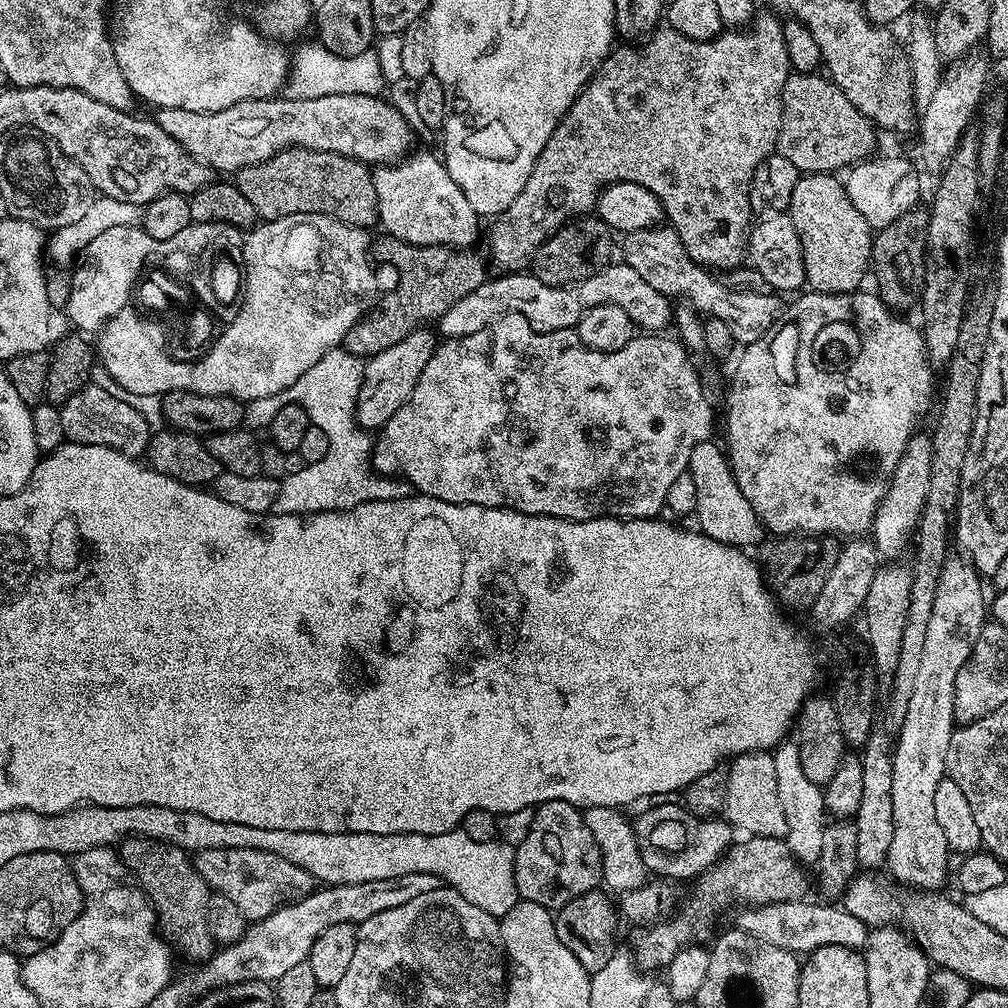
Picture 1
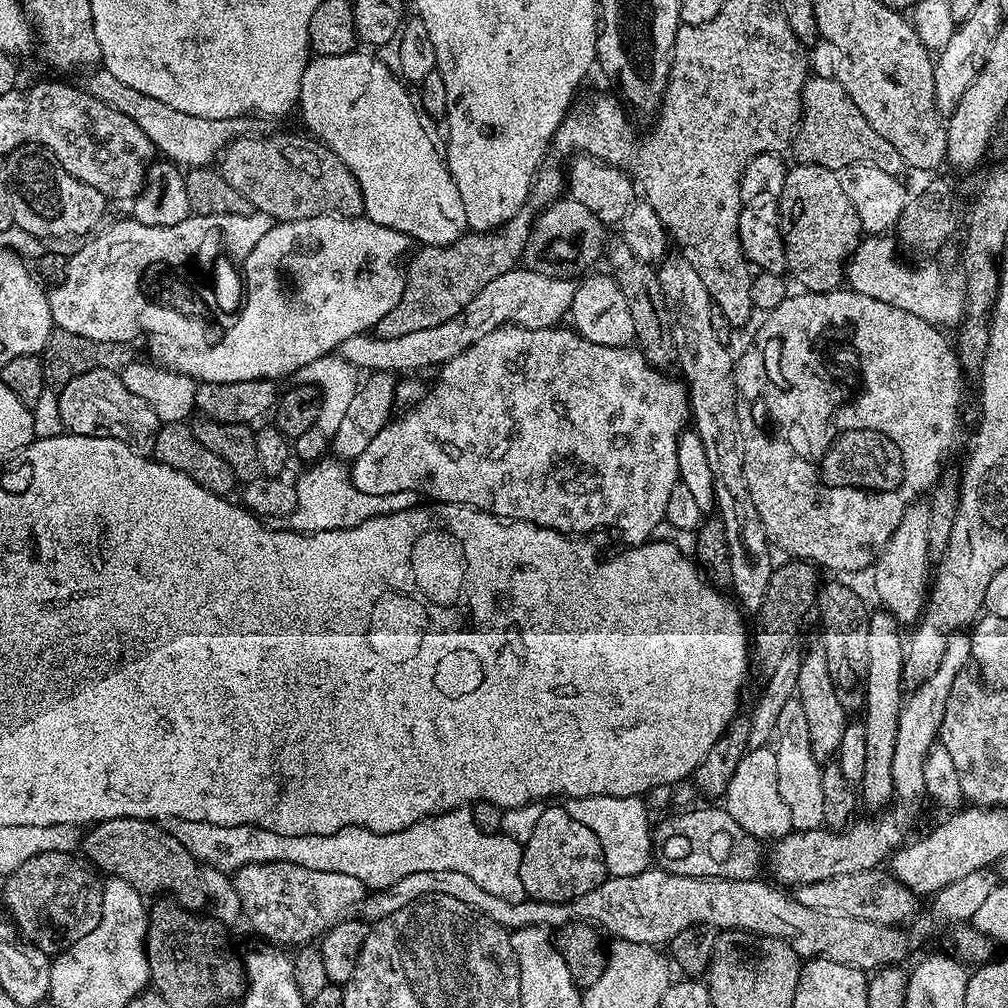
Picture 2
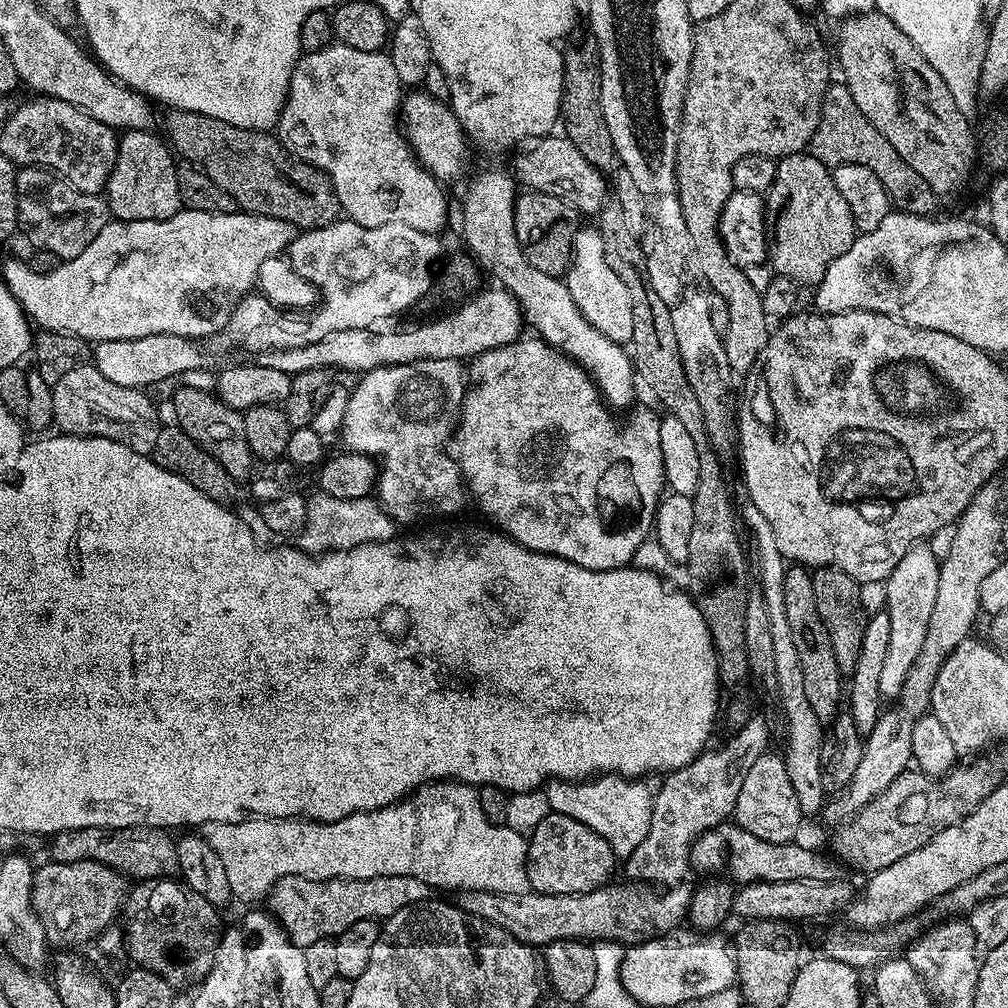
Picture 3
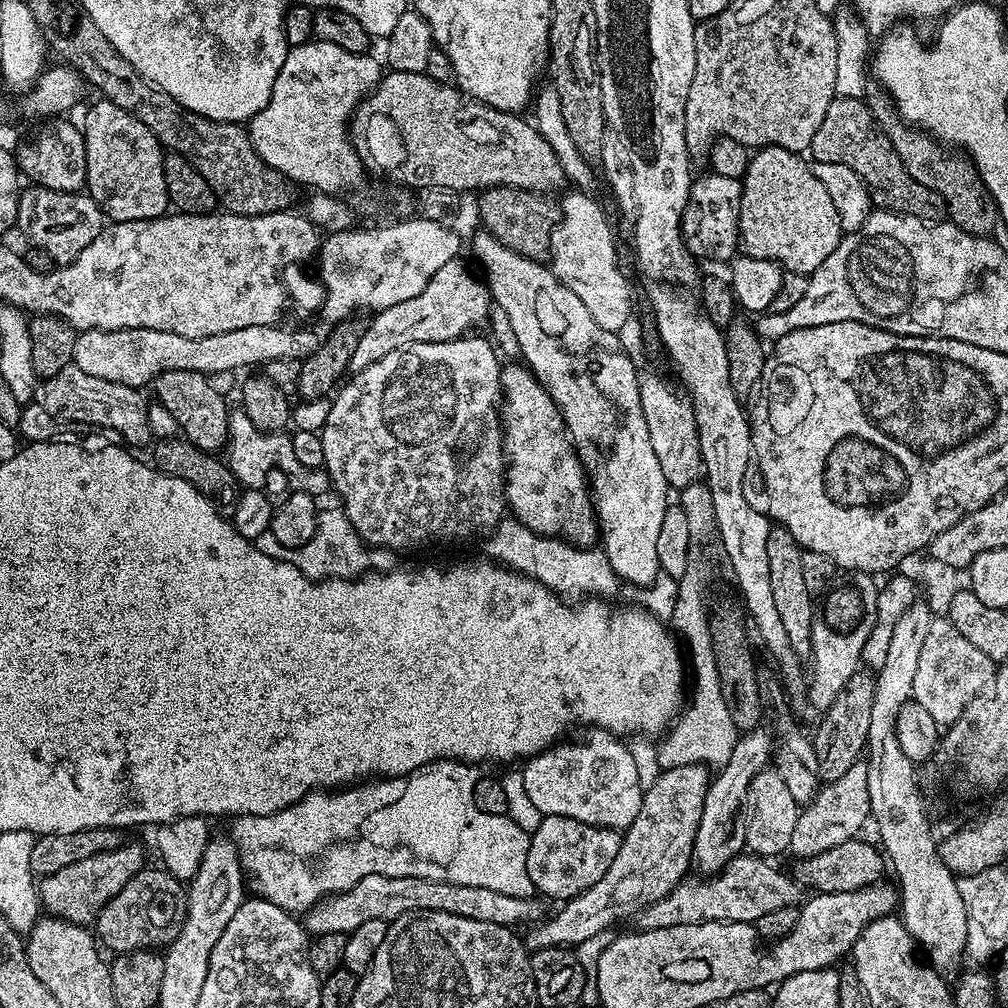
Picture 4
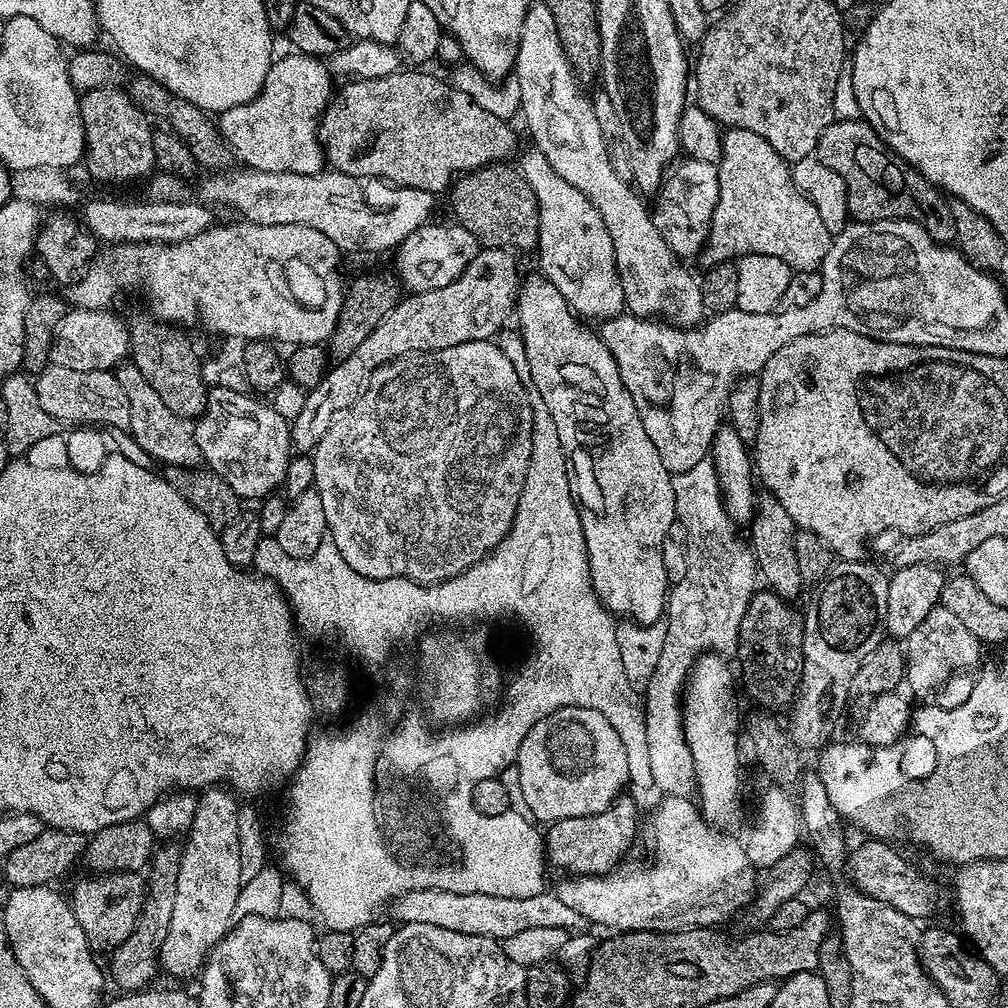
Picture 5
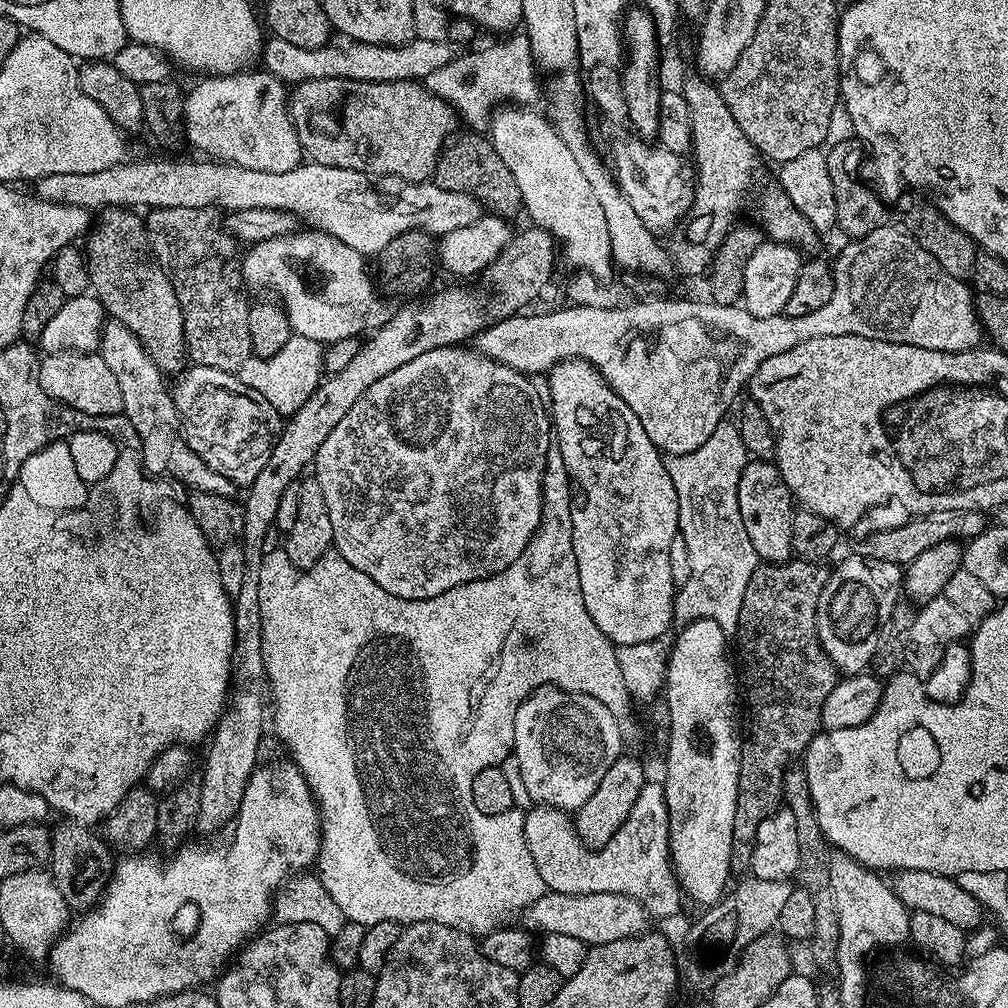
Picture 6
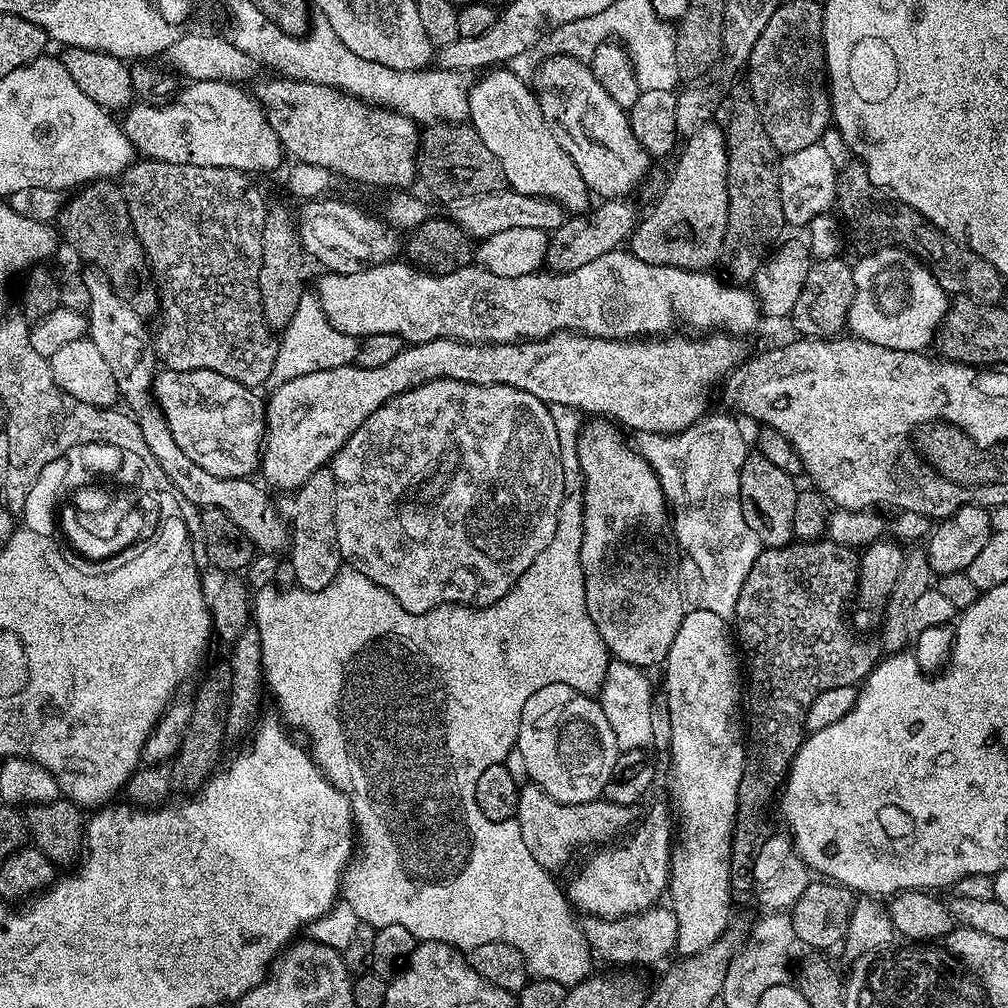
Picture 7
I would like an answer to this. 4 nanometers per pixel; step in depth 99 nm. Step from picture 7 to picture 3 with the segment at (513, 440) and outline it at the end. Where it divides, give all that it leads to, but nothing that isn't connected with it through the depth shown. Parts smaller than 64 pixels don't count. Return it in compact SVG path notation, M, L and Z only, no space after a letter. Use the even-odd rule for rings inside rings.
M434 358L433 360L419 360L418 362L406 362L405 364L395 364L394 366L382 366L369 372L363 373L360 380L348 393L348 405L344 411L344 421L340 423L338 435L344 439L344 448L349 452L360 452L363 456L371 456L378 461L378 475L376 478L375 495L378 503L384 511L396 521L397 525L416 524L419 520L432 520L435 516L456 516L464 508L464 503L469 503L470 493L465 485L464 476L460 468L452 459L446 445L458 423L460 408L464 405L464 393L466 391L466 368L459 360L447 360L446 358Z

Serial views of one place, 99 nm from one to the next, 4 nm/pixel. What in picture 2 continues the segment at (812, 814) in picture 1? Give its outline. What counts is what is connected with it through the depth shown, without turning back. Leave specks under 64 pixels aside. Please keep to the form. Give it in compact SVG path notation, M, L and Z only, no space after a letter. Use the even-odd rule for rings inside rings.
M793 698L782 706L778 713L778 726L774 737L774 751L778 758L778 790L786 806L790 809L790 822L798 832L814 830L824 824L822 814L822 767L821 761L814 758L810 750L810 729L806 723L806 714L802 702Z

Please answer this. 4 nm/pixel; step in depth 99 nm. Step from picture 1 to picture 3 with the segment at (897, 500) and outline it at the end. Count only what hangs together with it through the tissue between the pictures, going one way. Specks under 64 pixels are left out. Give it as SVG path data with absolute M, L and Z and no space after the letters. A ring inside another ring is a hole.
M927 543L913 544L912 549L902 554L902 562L894 566L884 588L886 611L890 620L889 650L886 652L885 665L879 675L879 692L889 700L899 697L905 676L910 666L922 654L922 642L926 642L926 630L930 626L930 613L934 610L934 598L938 598L938 574L940 561L928 548Z

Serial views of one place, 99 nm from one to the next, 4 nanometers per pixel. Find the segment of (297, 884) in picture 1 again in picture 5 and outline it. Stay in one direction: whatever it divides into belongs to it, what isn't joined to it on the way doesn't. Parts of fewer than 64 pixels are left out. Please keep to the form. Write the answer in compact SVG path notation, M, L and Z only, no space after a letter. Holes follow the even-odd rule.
M414 890L391 901L391 919L400 924L429 924L430 926L442 926L442 930L458 930L458 934L478 934L489 936L503 942L522 930L531 930L545 926L554 926L565 930L579 929L582 917L570 906L564 905L562 898L558 898L555 891L545 890L538 894L530 894L530 898L498 898L498 894L454 894L450 890Z

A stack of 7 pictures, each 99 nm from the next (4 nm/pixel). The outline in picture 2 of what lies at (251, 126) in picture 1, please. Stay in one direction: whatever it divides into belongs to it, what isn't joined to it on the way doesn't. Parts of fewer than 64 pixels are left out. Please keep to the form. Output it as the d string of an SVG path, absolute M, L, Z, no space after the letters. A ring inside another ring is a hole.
M96 71L91 73L93 76L86 83L86 90L94 98L114 106L118 114L126 114L126 118L130 118L130 122L134 122L134 126L138 126L146 138L150 138L157 153L177 166L189 169L215 165L220 153L235 137L249 135L250 120L247 116L240 116L237 120L211 120L198 118L194 114L182 114L182 110L174 110L174 106L166 106L166 102L158 102L158 98L150 98L150 94L142 94L139 90L126 86L126 82L114 78L114 74Z

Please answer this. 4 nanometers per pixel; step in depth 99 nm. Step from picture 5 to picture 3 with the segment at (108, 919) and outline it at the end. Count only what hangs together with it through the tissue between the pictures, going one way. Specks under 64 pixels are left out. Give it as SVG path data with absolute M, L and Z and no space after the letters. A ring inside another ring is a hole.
M161 878L133 883L127 889L122 905L122 935L126 956L128 952L133 965L148 968L154 974L166 978L166 982L173 986L188 984L191 980L203 981L212 969L212 957L218 943L218 929L221 927L220 915L213 904L202 898L202 894L198 894L179 879Z

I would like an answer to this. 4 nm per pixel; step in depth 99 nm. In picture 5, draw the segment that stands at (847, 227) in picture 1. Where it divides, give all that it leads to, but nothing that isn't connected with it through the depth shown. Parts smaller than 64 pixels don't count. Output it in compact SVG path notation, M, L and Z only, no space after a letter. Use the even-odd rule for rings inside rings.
M728 128L722 136L722 154L718 165L718 202L708 227L708 239L704 241L698 257L701 269L732 262L741 256L770 255L781 259L796 272L810 272L823 264L833 239L834 233L826 230L818 210L814 210L814 202L810 202L794 186L789 161L776 153L771 139L754 134L754 130Z

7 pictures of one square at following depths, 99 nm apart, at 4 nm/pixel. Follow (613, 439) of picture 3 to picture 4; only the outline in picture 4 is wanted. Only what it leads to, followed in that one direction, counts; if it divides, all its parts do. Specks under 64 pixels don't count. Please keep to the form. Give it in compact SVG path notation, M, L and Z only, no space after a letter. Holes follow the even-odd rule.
M523 363L503 365L500 374L502 407L500 422L504 429L504 499L506 508L515 519L521 520L539 536L555 536L577 546L595 545L598 540L596 510L590 491L588 477L576 456L572 438L559 406L552 401L550 394L538 382L531 368Z

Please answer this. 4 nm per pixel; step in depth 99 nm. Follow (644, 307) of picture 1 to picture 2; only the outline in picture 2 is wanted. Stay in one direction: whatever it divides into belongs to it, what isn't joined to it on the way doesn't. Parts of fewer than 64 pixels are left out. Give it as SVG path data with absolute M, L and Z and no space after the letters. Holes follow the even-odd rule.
M517 266L502 274L502 278L494 278L494 282L479 292L478 298L474 298L466 310L442 322L442 326L430 326L430 330L417 330L415 334L405 334L402 338L373 338L368 334L346 338L340 343L338 355L358 370L368 368L369 373L416 374L419 368L435 369L462 354L466 346L474 346L474 342L490 334L490 330L498 330L505 324L516 324L519 328L557 327L563 321L560 319L563 316L565 319L572 311L576 286L575 279L550 278Z

